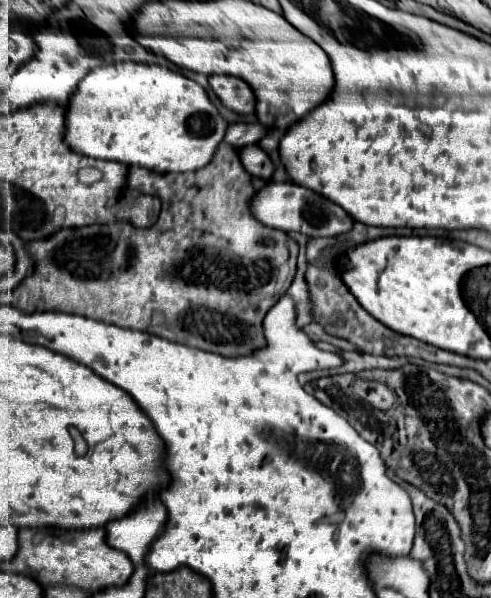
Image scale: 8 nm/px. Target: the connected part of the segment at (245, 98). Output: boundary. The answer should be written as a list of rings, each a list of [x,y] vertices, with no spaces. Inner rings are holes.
[[[212,74],[208,80],[210,80],[210,88],[222,100],[224,106],[228,106],[240,114],[256,112],[254,92],[244,80],[240,80],[236,76],[226,76],[226,74]]]

